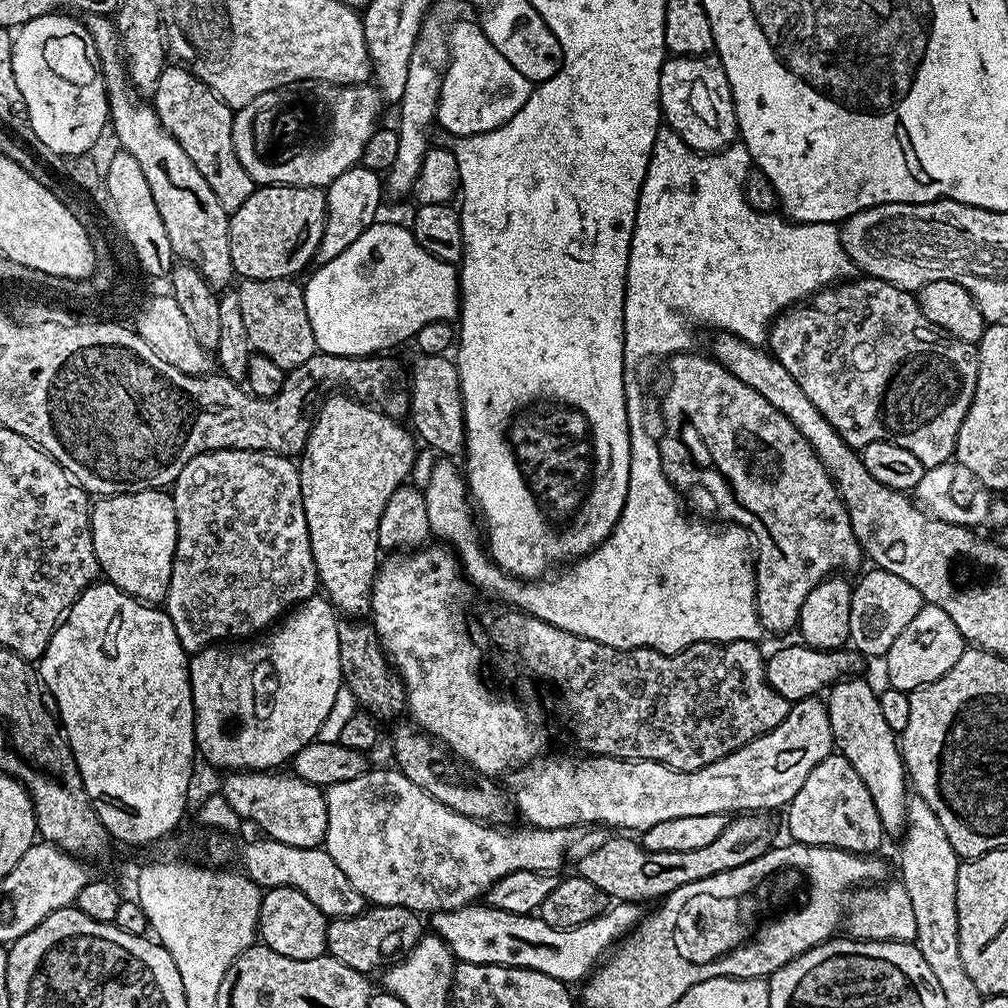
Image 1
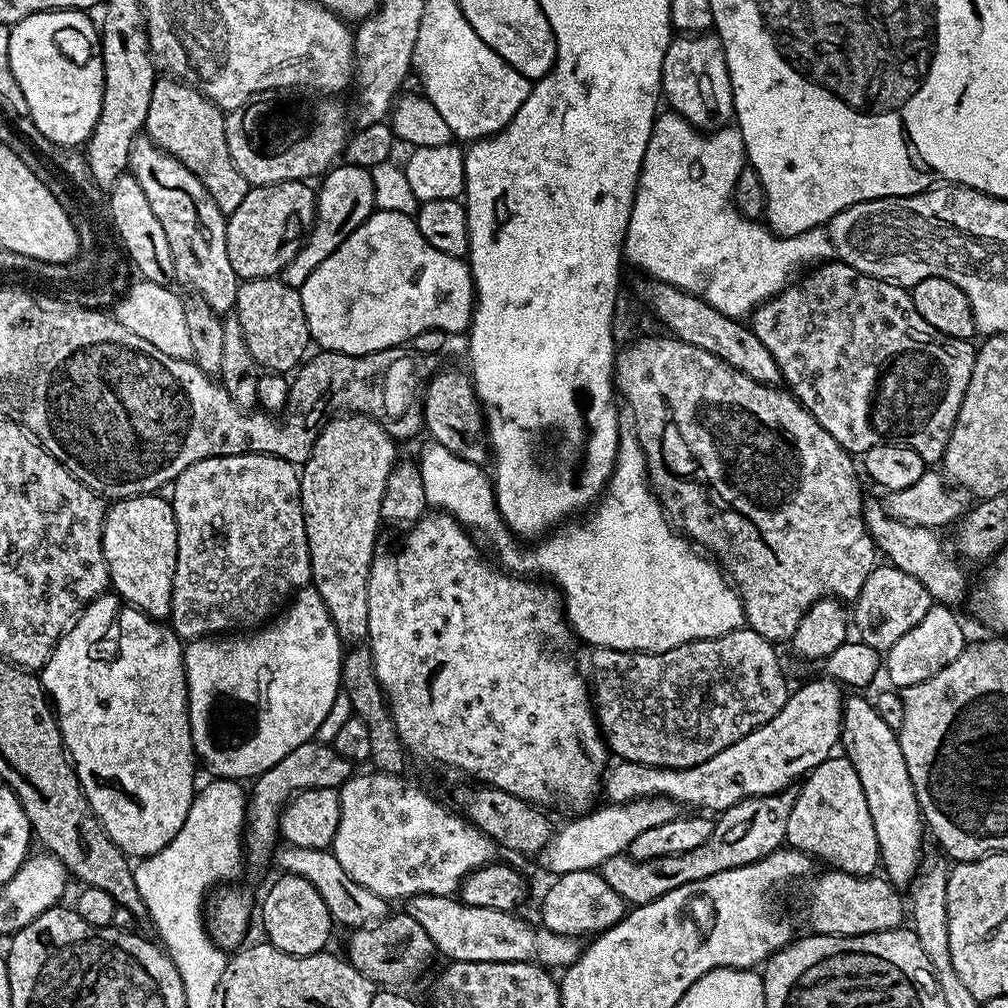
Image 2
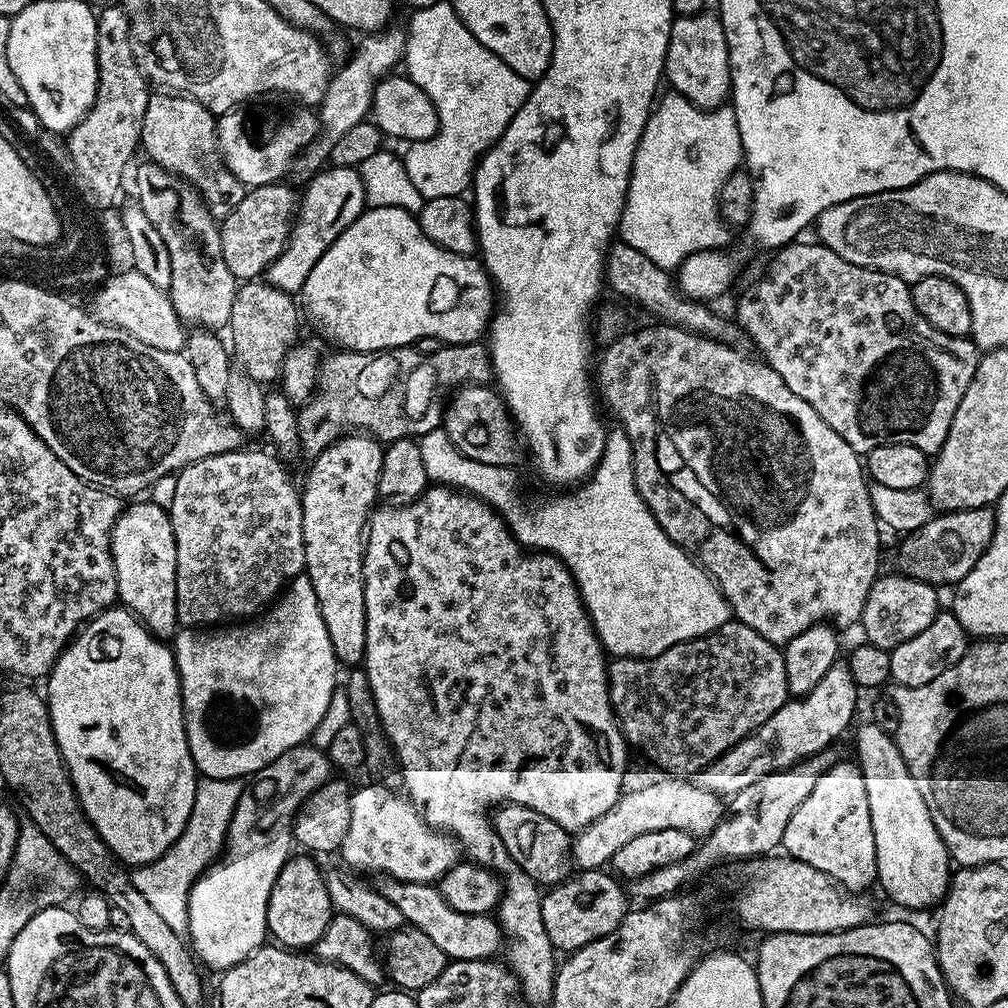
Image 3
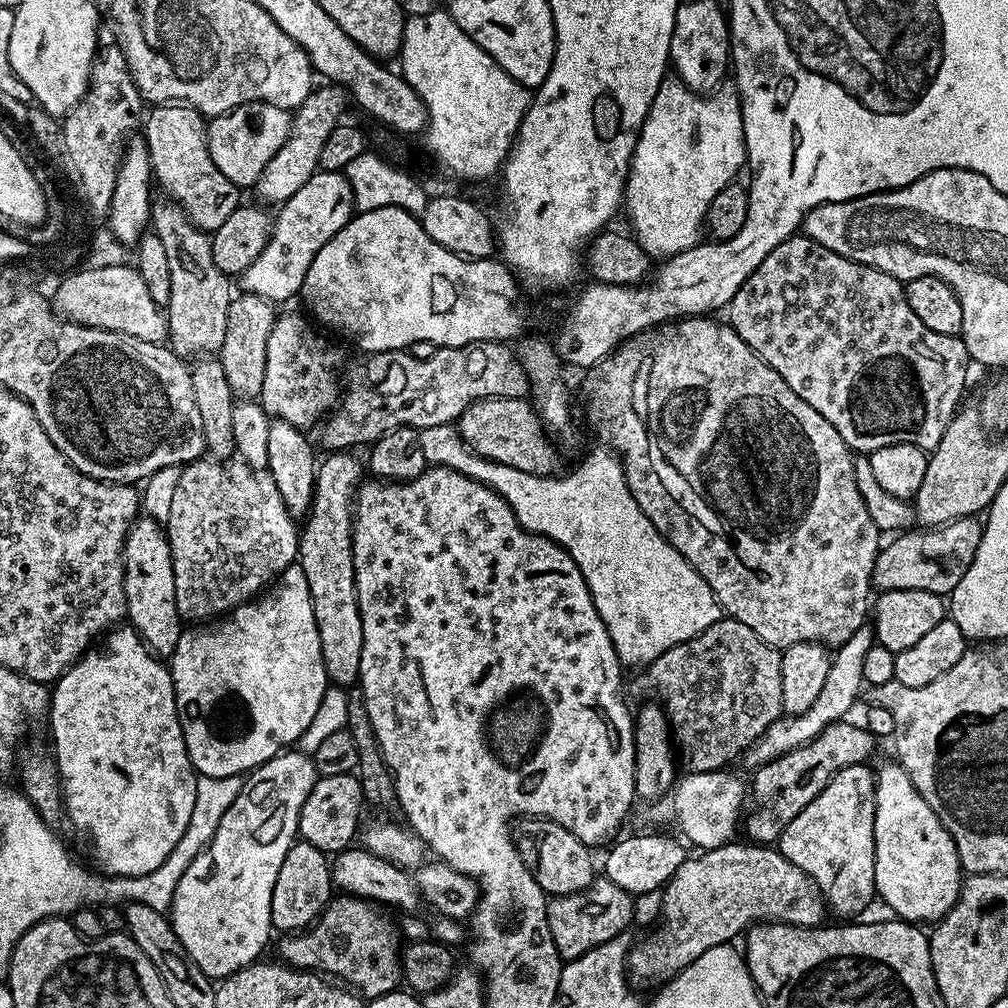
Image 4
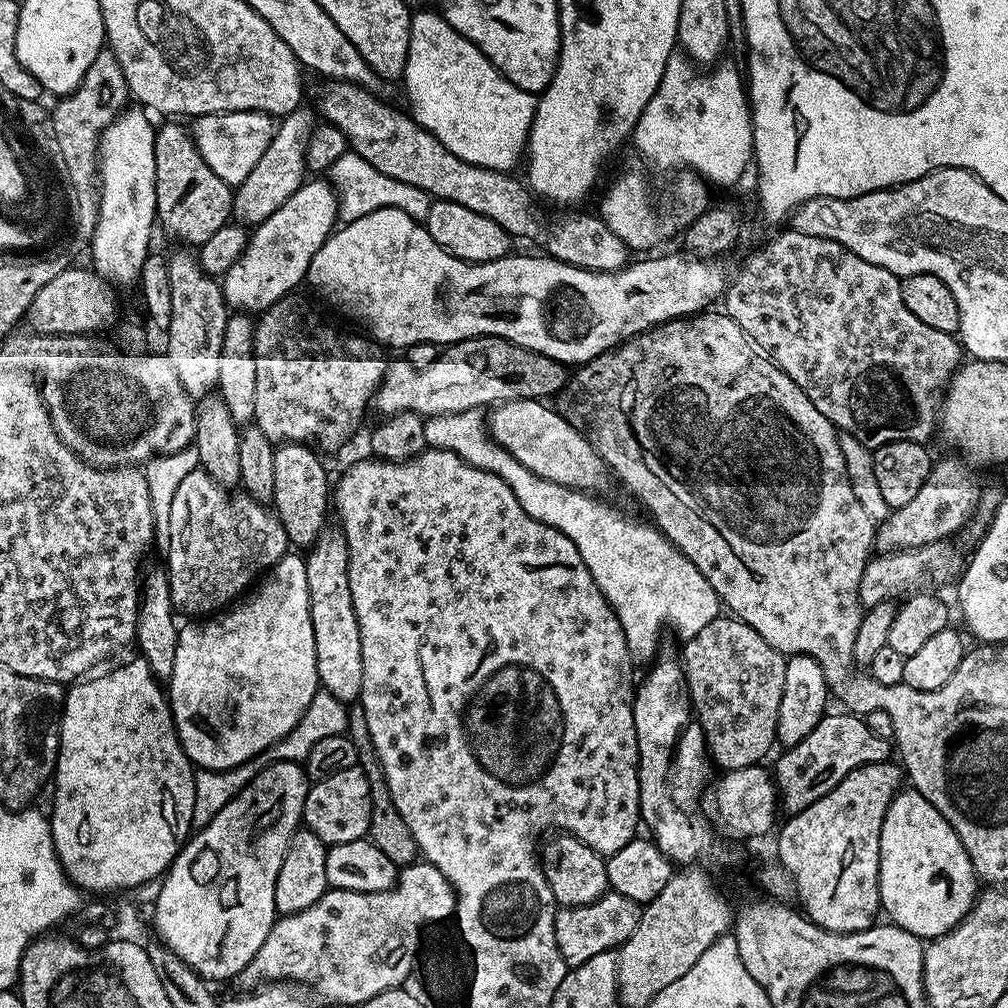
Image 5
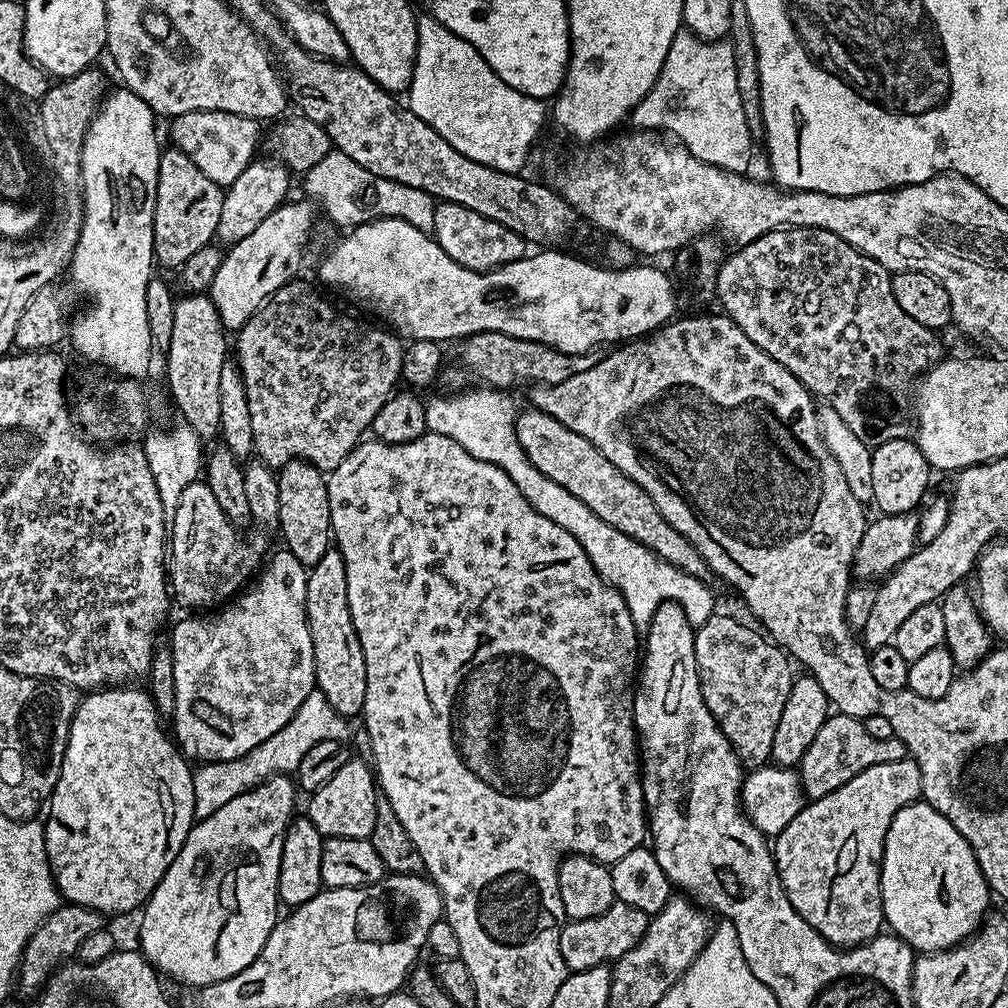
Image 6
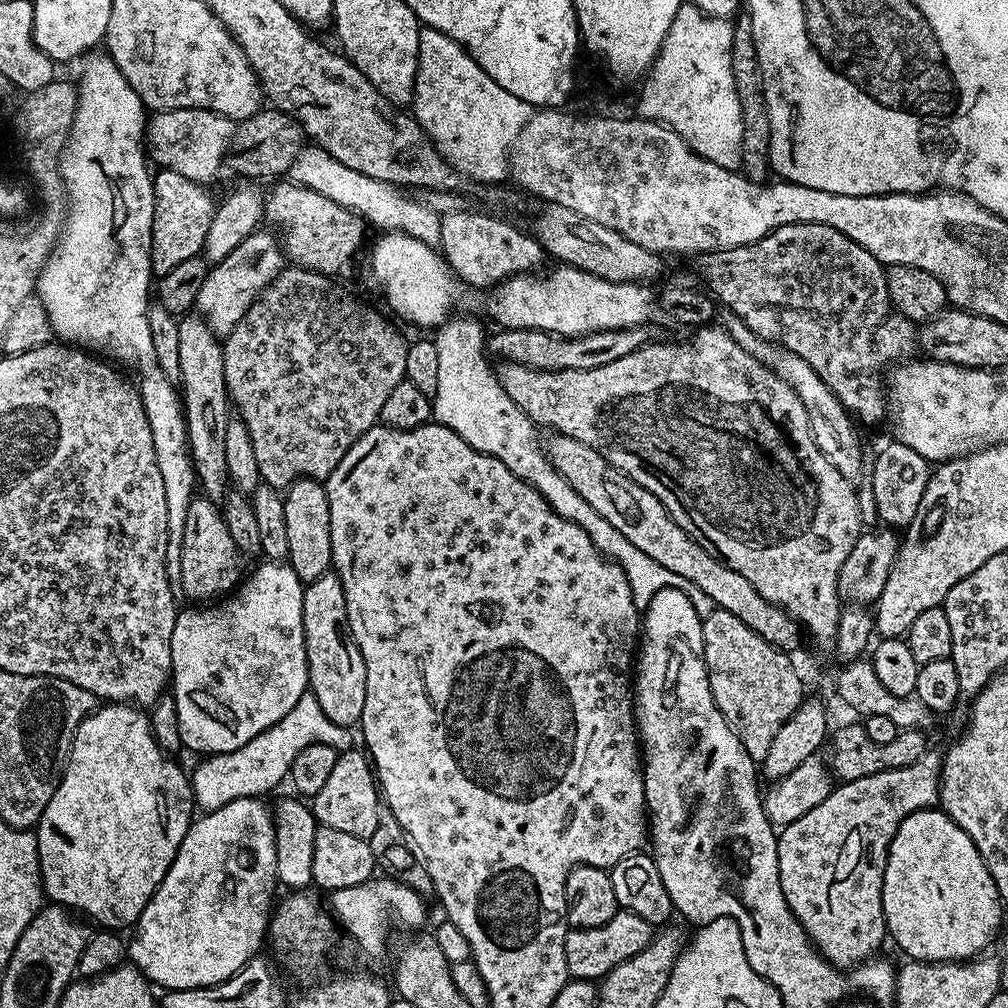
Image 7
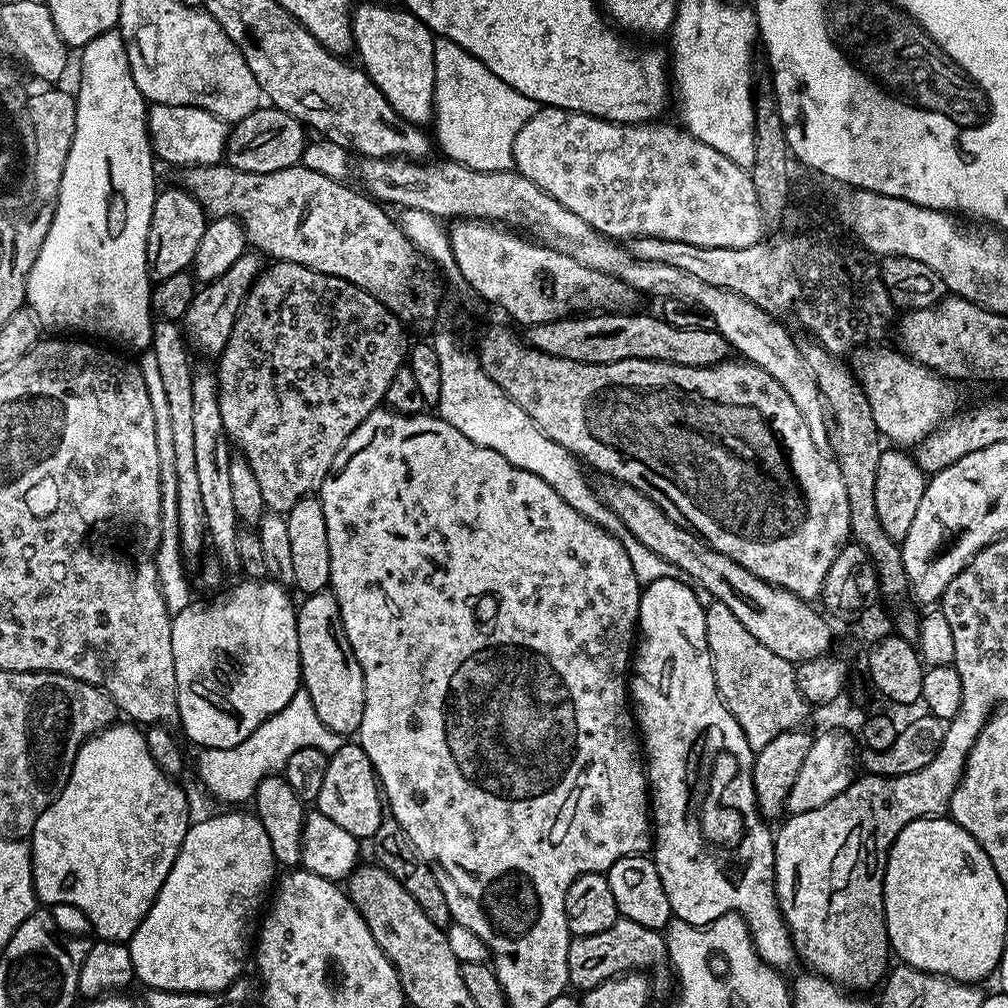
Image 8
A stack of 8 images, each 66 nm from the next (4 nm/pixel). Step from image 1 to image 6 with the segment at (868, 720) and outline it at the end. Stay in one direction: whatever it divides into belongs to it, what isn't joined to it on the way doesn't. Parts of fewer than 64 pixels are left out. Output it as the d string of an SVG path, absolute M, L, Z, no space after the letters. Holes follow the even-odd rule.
M927 802L907 804L894 814L880 863L880 893L887 927L916 954L956 947L973 936L990 912L990 889L974 850Z

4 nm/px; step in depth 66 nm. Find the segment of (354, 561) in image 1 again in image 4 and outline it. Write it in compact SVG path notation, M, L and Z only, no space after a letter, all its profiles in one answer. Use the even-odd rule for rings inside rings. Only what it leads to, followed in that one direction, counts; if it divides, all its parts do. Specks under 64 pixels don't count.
M348 450L333 452L319 461L312 511L302 524L298 553L302 574L306 574L306 582L310 582L314 622L318 622L324 665L329 681L336 686L355 685L360 679L362 662L362 618L358 610L352 553L354 501L362 483L362 464L352 455Z

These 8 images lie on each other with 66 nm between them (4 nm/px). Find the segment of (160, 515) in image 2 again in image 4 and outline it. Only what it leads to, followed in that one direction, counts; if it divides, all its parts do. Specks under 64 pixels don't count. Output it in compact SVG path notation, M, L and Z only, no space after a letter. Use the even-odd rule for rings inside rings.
M151 518L137 519L128 531L124 543L124 589L127 623L156 656L170 658L186 624L178 610L178 598L174 598L174 566L168 533Z

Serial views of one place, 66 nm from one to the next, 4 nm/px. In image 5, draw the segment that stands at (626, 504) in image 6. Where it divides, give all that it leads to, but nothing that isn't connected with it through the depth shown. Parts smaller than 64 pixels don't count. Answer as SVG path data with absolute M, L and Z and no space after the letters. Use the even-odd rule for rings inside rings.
M507 400L504 404L497 404L487 413L486 427L489 436L495 440L498 446L502 446L526 470L538 474L538 478L546 478L546 482L558 482L558 486L574 488L578 492L589 494L599 493L599 488L604 488L610 478L610 469L602 457L592 448L587 435L581 429L576 428L566 418L560 416L555 407L547 408L544 400Z

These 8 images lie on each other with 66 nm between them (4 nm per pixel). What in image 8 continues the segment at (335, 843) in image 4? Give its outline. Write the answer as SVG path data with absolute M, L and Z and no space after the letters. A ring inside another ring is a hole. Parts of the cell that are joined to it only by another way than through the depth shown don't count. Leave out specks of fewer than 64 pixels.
M345 742L339 750L329 755L326 778L322 781L322 790L318 790L314 804L319 812L326 814L326 818L357 838L371 838L376 833L382 819L382 789L370 758L359 743Z

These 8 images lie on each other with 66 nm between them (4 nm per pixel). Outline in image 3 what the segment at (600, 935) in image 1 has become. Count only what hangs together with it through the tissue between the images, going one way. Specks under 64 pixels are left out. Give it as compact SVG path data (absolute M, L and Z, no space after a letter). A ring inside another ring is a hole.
M380 876L374 887L389 899L404 915L411 927L422 930L434 943L454 960L487 960L502 948L500 925L491 915L462 914L442 898L439 887L418 882L402 882L389 876Z

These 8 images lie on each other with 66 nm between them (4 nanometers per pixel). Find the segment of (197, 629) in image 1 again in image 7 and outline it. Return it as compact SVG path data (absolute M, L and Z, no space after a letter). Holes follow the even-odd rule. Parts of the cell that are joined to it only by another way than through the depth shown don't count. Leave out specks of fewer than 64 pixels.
M193 498L186 510L185 533L182 534L181 556L181 593L188 595L192 602L212 602L217 598L229 595L241 583L240 563L242 557L238 546L234 546L234 538L230 538L230 530L226 530L224 517L217 505L207 498Z

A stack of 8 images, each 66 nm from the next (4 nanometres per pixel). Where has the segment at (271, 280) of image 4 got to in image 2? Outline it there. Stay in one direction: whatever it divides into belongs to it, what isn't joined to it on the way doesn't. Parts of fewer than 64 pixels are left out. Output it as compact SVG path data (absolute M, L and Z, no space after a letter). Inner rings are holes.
M347 162L337 163L319 181L316 194L316 218L307 236L304 237L304 244L298 250L298 254L294 254L291 262L284 267L282 279L290 287L300 289L306 282L306 278L310 278L310 274L314 274L314 270L318 270L318 266L322 266L322 262L326 262L326 258L330 258L330 254L334 254L334 250L338 250L338 246L342 246L342 242L346 242L346 238L354 234L354 230L358 230L358 226L362 226L362 222L366 222L366 218L372 215L374 202L374 182L371 171Z

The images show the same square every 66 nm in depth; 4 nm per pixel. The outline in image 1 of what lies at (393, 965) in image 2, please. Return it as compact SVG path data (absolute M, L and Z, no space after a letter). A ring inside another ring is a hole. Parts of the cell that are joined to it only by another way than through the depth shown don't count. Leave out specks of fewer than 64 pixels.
M368 906L356 917L333 919L328 926L327 955L365 974L372 974L375 968L384 970L420 940L422 929L416 920L417 913L398 906Z

